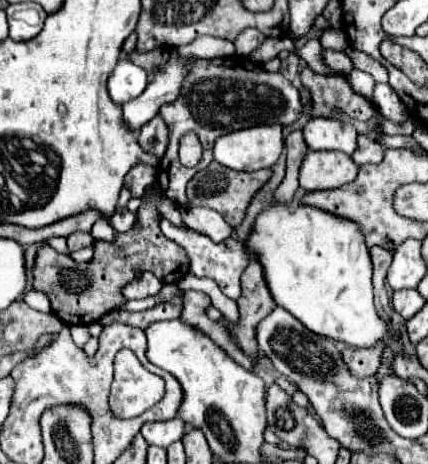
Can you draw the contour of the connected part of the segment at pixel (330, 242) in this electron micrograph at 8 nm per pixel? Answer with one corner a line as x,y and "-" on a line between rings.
272,201
256,215
244,247
248,251
248,259
262,265
266,285
276,305
290,311
306,329
330,339
344,341
350,347
374,347
384,339
386,347
392,347
396,353
402,351
402,345
396,341
396,337
390,335
386,323
376,313
372,301
370,249
366,247
362,229
352,219
342,219
340,215
330,215
328,211
310,205

